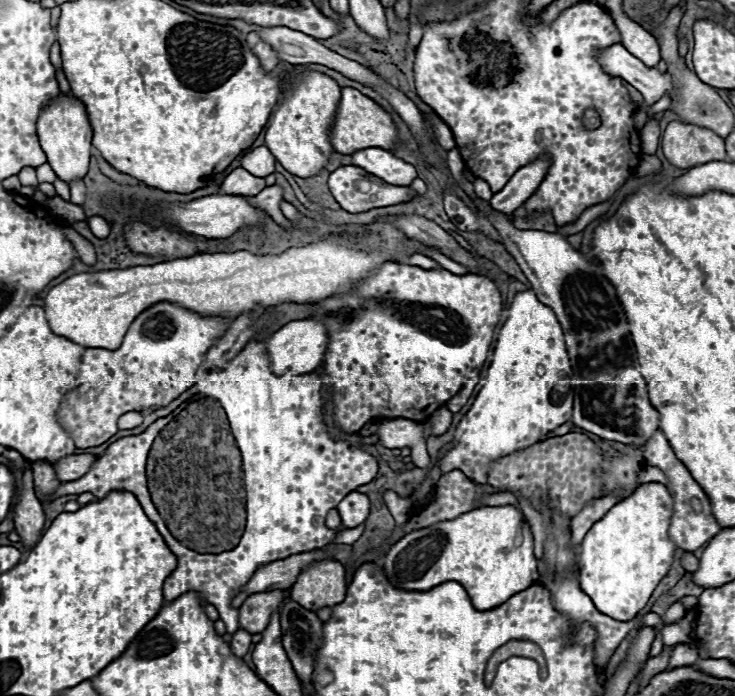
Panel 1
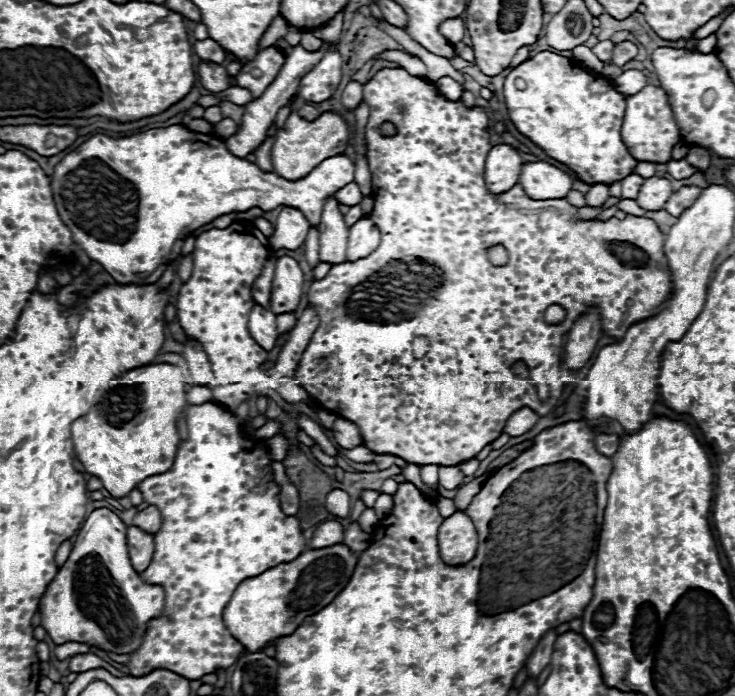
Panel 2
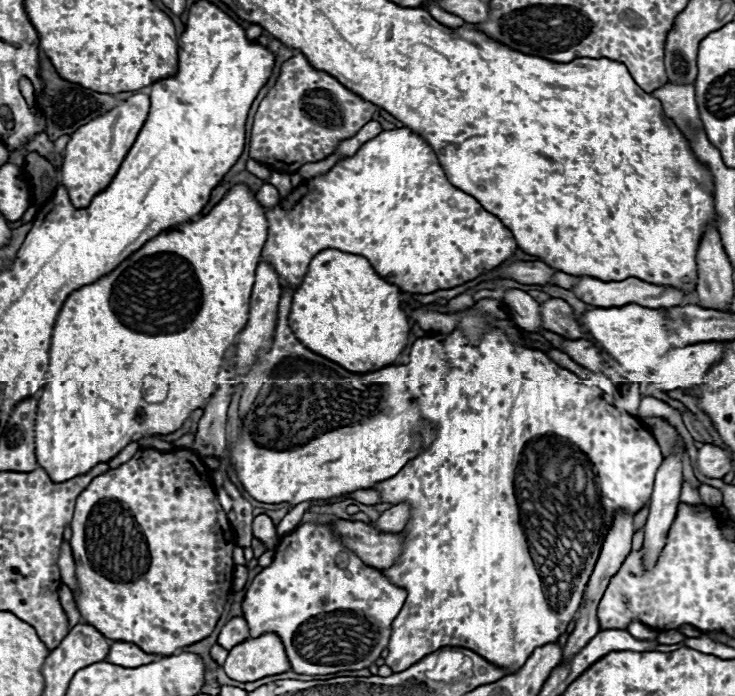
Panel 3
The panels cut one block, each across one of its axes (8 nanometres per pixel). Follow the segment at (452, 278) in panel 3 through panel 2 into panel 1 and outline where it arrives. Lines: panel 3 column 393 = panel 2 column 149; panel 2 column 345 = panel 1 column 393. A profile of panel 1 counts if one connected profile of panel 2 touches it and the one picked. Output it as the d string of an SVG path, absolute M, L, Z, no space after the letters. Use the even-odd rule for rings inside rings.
M364 148L352 154L352 164L380 176L386 184L392 186L408 186L412 178L416 178L416 170L412 164L396 158L394 154L382 148Z

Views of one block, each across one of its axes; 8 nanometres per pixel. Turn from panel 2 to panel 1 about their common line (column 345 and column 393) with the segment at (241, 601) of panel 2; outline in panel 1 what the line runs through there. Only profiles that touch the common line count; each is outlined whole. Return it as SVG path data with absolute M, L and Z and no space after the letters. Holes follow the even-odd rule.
M484 506L456 520L446 520L440 524L432 524L428 528L412 530L404 538L400 538L384 556L382 572L386 580L400 590L430 590L444 582L458 582L468 592L476 610L492 610L500 606L508 596L522 592L524 588L532 586L538 580L536 558L532 554L534 542L530 530L522 522L522 514L514 506Z

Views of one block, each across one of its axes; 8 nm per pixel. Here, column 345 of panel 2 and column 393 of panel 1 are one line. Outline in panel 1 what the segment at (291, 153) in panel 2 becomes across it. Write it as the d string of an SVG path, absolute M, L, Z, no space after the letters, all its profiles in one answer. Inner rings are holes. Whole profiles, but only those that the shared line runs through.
M342 88L342 100L336 112L336 120L330 132L330 140L336 152L340 154L352 154L356 150L364 148L382 148L382 150L396 150L400 148L400 138L398 138L398 128L392 122L392 116L378 106L372 98L364 96L362 92L354 88Z

